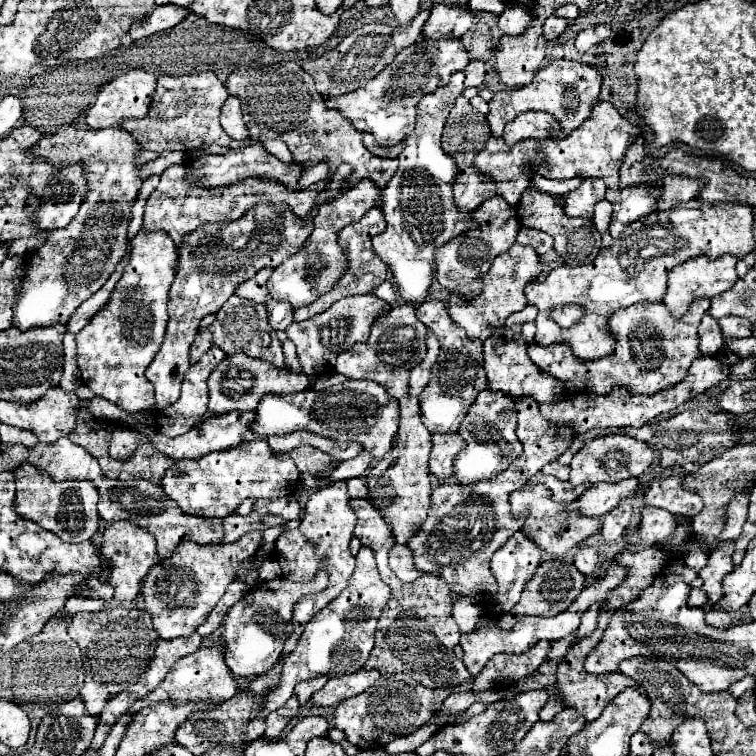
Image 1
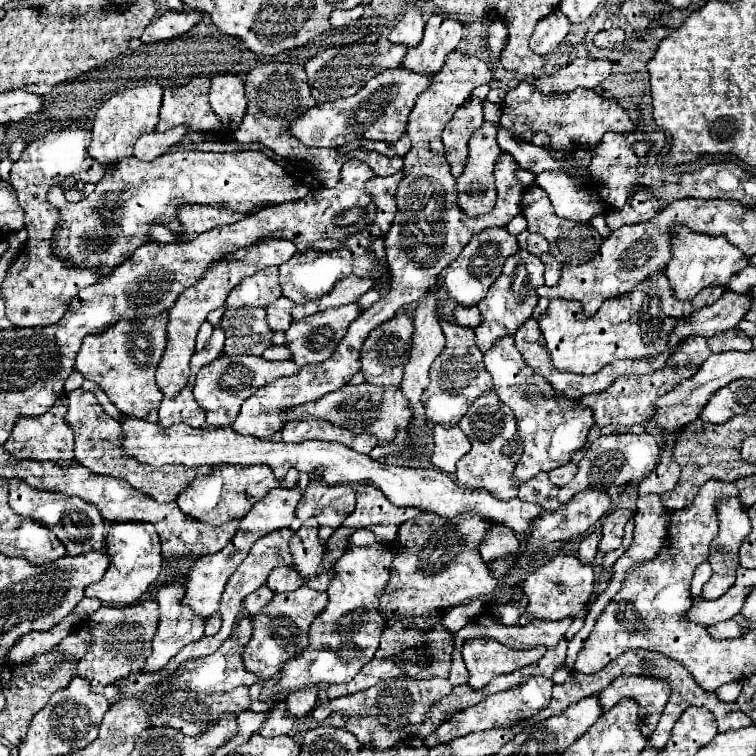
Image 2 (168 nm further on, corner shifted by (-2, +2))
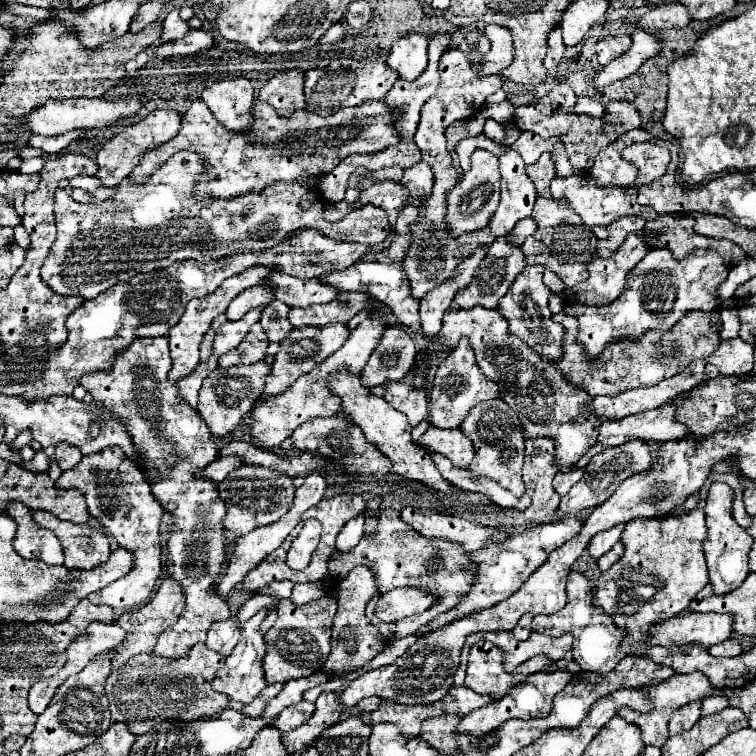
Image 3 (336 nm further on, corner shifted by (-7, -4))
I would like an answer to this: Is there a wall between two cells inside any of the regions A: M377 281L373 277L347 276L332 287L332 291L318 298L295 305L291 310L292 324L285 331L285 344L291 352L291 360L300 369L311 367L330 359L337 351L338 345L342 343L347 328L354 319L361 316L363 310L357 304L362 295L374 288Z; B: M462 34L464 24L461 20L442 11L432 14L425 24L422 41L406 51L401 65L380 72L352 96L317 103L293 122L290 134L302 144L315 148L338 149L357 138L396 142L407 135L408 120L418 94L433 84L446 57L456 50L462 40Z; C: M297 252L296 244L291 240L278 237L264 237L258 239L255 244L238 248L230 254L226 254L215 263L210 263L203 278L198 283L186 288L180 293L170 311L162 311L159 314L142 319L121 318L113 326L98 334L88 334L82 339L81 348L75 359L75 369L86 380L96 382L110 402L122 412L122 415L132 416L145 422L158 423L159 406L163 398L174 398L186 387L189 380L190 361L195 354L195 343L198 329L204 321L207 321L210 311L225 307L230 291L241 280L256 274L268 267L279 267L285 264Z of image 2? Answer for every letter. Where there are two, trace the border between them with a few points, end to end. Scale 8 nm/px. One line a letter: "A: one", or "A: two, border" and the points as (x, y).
A: two, border (356, 301), (329, 307), (293, 321)
B: two, border (401, 65), (415, 71), (435, 74)
C: two, border (168, 311), (166, 341), (154, 372), (155, 383), (164, 397)

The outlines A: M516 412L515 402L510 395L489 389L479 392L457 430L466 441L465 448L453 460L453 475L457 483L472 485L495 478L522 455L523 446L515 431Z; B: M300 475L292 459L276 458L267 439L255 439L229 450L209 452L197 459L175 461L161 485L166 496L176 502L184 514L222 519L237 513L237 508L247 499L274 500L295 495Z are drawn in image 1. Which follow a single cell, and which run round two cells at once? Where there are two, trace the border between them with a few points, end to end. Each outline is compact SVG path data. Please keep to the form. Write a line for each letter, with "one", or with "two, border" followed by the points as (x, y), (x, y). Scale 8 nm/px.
A: one
B: one

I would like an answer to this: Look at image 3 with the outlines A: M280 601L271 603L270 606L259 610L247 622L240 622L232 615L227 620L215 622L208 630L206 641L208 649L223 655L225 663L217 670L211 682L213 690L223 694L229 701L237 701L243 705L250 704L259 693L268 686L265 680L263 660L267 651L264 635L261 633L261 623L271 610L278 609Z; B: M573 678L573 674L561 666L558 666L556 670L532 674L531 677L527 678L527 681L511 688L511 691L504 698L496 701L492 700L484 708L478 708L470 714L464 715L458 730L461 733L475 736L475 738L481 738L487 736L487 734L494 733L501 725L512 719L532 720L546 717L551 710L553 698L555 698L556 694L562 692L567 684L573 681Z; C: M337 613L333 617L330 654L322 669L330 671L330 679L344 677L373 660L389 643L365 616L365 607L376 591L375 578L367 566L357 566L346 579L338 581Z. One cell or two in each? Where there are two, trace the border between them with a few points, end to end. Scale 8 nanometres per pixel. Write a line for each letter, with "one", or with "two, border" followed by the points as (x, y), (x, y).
A: two, border (240, 625), (238, 642), (231, 653), (225, 657)
B: one
C: one

